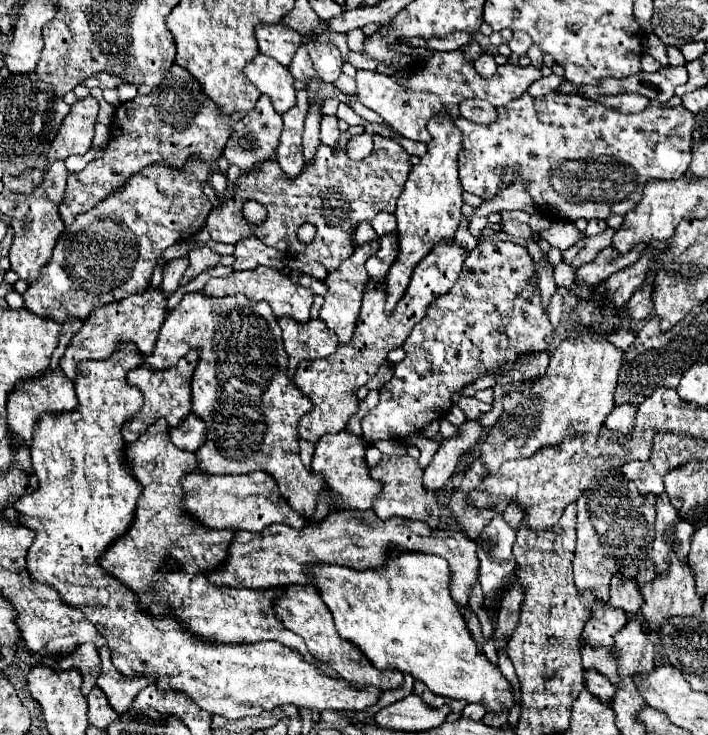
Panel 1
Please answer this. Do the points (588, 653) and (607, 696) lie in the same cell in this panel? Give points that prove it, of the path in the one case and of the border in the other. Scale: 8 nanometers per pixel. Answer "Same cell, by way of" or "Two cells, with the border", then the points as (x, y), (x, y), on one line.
Two cells, with the border (586, 670), (595, 668), (598, 672), (601, 672), (605, 677), (608, 677), (609, 681), (616, 686)

